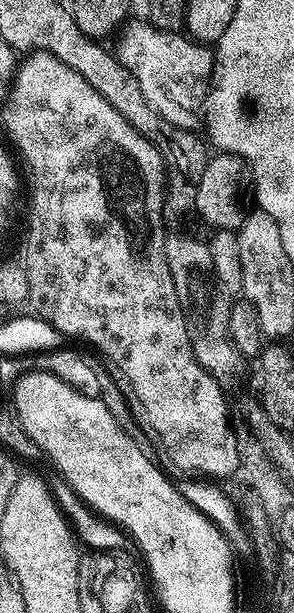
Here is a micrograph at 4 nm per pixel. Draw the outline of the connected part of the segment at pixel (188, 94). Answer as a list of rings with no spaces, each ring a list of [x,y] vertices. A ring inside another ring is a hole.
[[[130,20],[115,46],[120,64],[135,77],[148,103],[177,128],[196,130],[212,84],[214,52],[182,32],[160,31],[152,23]]]

